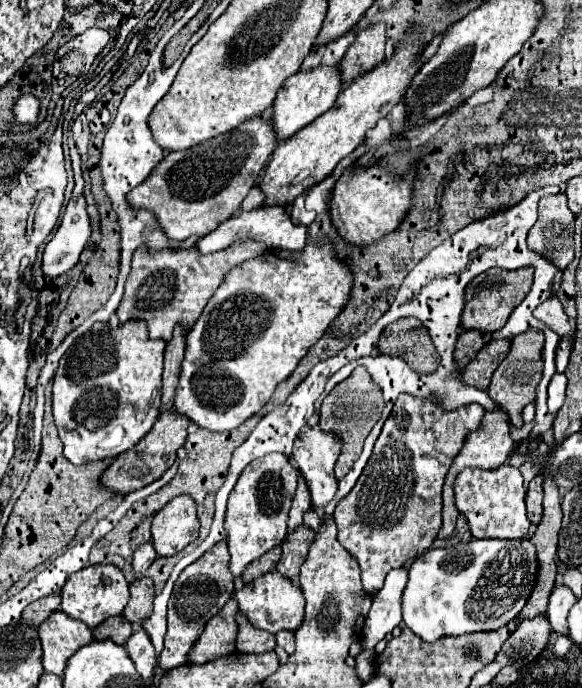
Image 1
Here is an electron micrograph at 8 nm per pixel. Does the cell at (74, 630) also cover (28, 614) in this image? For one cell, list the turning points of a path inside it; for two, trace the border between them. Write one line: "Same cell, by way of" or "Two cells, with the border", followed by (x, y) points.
Two cells, with the border (38, 627), (39, 625), (41, 625), (41, 623), (46, 622), (46, 620), (49, 619), (49, 617), (53, 613), (55, 613), (55, 611), (60, 610)

